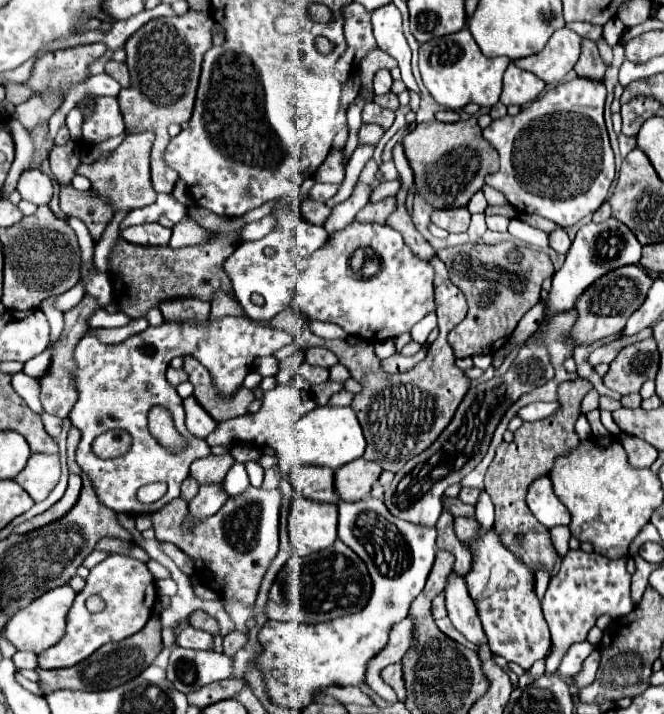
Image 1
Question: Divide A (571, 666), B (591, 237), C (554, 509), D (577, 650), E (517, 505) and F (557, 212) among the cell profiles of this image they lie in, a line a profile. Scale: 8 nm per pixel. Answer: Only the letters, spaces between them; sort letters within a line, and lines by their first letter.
A D
B
C
E
F

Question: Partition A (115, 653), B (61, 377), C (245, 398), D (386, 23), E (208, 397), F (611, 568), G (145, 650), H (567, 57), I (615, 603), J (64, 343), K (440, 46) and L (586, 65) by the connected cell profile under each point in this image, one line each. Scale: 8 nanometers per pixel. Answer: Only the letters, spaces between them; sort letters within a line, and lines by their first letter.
A G
B J
C E
D
F I
H
K
L

